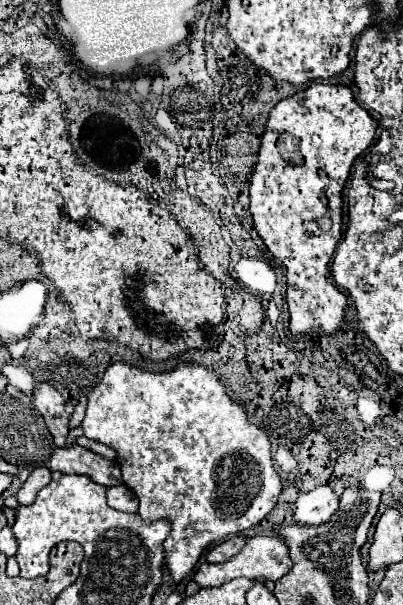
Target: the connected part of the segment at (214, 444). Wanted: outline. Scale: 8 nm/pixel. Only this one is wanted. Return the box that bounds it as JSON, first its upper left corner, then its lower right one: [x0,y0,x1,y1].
[82,362,282,586]

